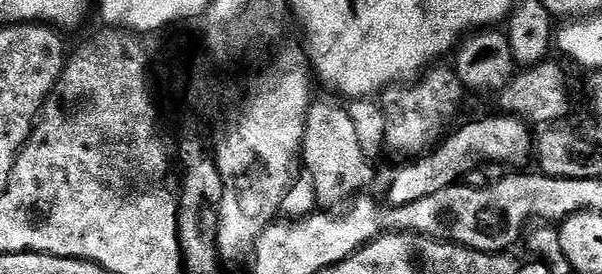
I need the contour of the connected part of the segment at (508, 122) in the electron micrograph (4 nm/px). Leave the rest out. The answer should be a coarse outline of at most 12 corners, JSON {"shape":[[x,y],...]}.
{"shape":[[498,112],[447,133],[394,174],[391,206],[499,162],[531,161],[531,123]]}

